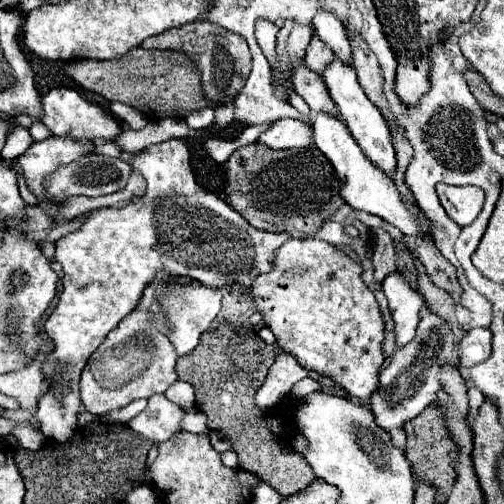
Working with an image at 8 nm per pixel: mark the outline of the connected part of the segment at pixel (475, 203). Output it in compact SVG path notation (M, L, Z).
M438 184L436 190L446 214L458 226L468 226L484 206L484 190L480 190L478 186Z

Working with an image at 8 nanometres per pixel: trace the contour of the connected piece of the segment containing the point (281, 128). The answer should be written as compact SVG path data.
M282 118L270 130L266 130L258 142L266 144L268 148L308 148L312 144L312 126L304 120Z

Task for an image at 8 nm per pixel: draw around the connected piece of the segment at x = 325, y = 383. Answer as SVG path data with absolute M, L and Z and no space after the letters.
M322 378L320 380L320 392L326 392L326 394L334 394L334 396L342 396L342 398L348 398L348 394L334 382L330 382L330 378Z

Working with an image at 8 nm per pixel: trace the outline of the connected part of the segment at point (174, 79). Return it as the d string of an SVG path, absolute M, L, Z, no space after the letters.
M132 48L128 54L116 58L116 60L84 60L84 62L74 62L64 68L64 74L72 76L82 88L102 94L108 102L120 100L122 104L128 104L136 110L140 110L148 120L158 122L162 118L186 118L194 110L202 110L208 104L204 92L202 92L202 82L200 82L200 72L196 68L196 62L188 58L184 52L174 52L174 50L146 50L146 48Z

